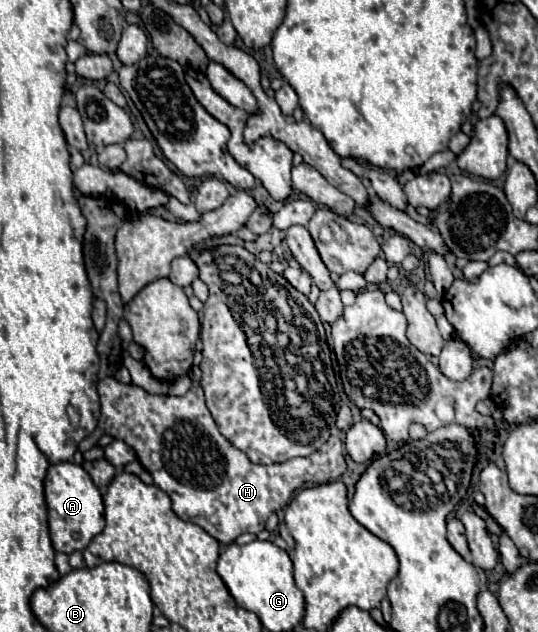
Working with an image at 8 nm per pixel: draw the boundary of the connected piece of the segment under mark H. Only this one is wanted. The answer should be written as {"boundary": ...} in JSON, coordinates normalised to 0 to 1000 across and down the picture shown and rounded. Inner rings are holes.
{"boundary":[[[212,597],[182,606],[190,657],[182,685],[208,688],[238,701],[264,739],[283,752],[286,767],[320,790],[323,812],[353,828],[372,831],[413,862],[435,859],[450,843],[483,843],[502,812],[528,805],[550,774],[565,764],[625,761],[643,745],[632,691],[617,688],[576,723],[539,726],[513,736],[472,736],[431,707],[405,682],[372,609],[357,609],[342,628],[279,625],[253,609],[230,609]]]}

